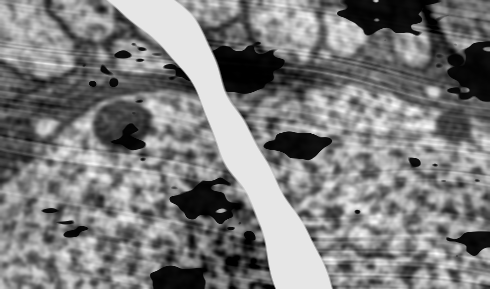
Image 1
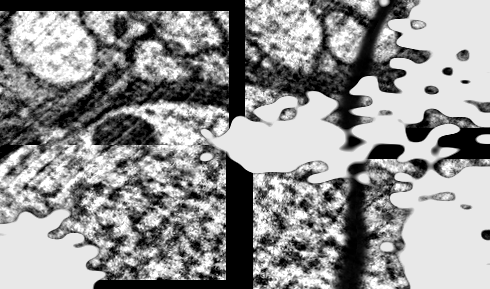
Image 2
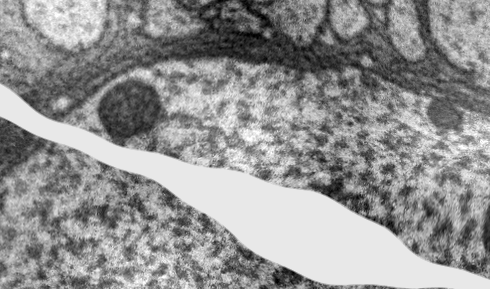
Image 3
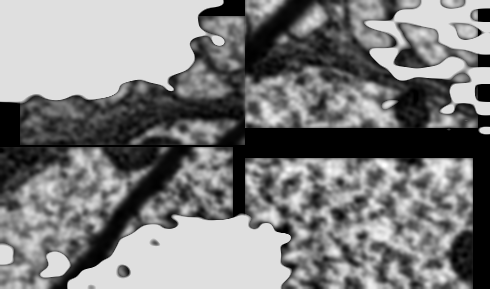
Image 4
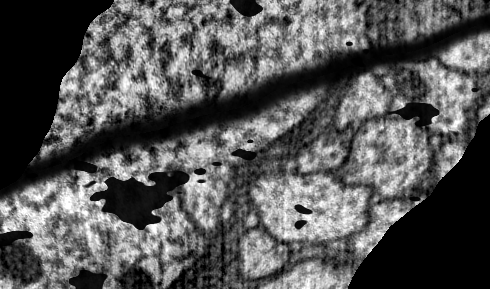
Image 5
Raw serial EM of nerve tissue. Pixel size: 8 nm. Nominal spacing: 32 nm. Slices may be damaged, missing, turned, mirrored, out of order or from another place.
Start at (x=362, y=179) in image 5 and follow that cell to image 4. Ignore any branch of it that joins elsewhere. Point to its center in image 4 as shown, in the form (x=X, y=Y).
(x=234, y=36)

